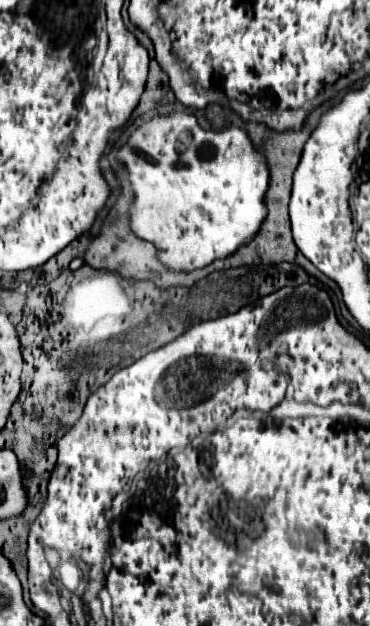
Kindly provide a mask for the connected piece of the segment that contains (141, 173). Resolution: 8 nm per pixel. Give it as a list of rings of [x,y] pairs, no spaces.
[[[185,113],[155,117],[129,137],[119,151],[119,159],[129,167],[135,191],[131,229],[141,239],[159,247],[159,259],[171,271],[193,271],[231,255],[245,245],[245,241],[251,241],[263,223],[263,199],[269,185],[269,169],[265,159],[253,149],[247,133],[235,125],[215,131],[203,129],[193,115]]]

